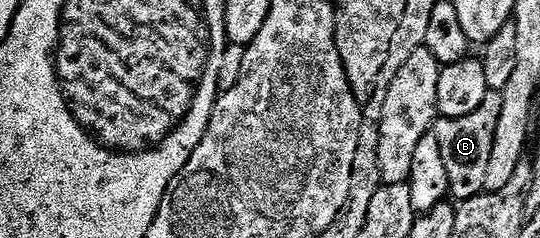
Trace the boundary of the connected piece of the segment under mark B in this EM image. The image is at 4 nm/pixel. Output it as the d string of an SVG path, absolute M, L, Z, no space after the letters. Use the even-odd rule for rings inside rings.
M487 98L473 113L456 119L443 119L443 128L439 131L437 152L444 162L445 173L452 196L459 195L460 200L478 195L488 186L485 173L493 150L495 126L498 123L500 104L494 98Z

